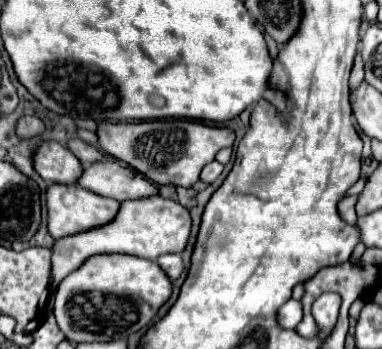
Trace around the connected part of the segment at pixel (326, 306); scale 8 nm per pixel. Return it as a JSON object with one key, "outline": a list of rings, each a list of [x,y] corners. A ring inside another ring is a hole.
{"outline":[[[336,294],[334,296],[319,297],[313,304],[313,316],[317,320],[317,324],[323,330],[331,330],[337,322],[339,310],[341,306],[341,297]]]}

